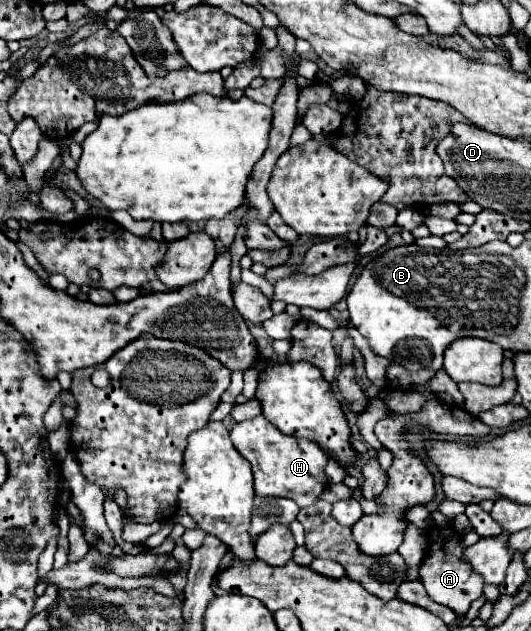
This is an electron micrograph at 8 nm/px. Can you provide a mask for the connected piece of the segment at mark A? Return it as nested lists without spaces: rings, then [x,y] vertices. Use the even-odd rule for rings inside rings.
[[[434,525],[430,529],[430,551],[420,567],[420,581],[432,601],[454,609],[456,615],[466,615],[472,601],[482,595],[484,585],[480,573],[474,573],[472,565],[466,559],[462,559],[462,555],[464,547],[460,533],[456,533],[452,527],[440,527],[440,525]]]

